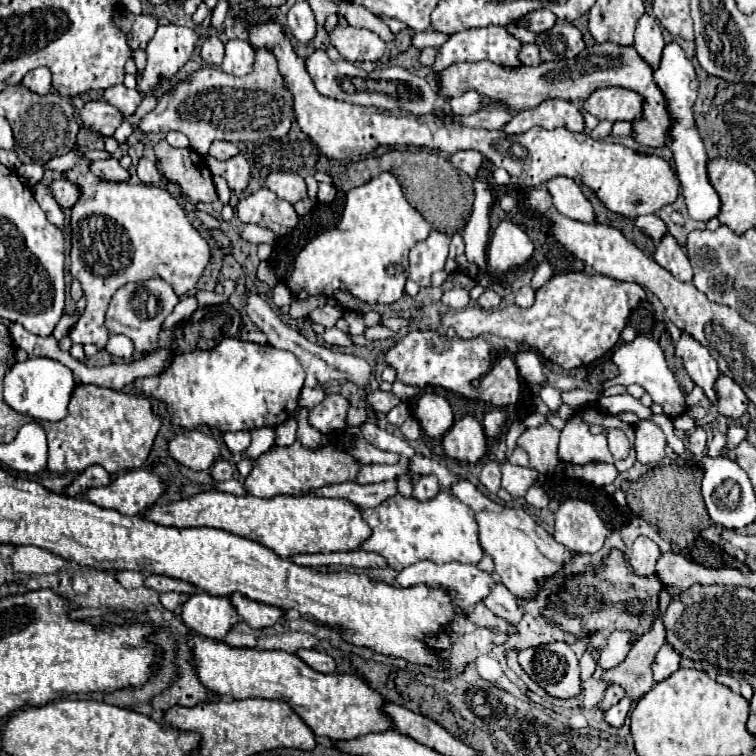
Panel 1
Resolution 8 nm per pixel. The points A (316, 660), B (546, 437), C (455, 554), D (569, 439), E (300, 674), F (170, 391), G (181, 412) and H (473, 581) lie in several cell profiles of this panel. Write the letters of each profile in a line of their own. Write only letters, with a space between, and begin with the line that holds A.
A
B
C
D
E
F G
H

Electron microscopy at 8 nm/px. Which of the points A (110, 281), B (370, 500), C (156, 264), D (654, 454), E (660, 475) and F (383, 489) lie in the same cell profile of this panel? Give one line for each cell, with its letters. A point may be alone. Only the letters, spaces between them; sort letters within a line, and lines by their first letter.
A C
B F
D
E

